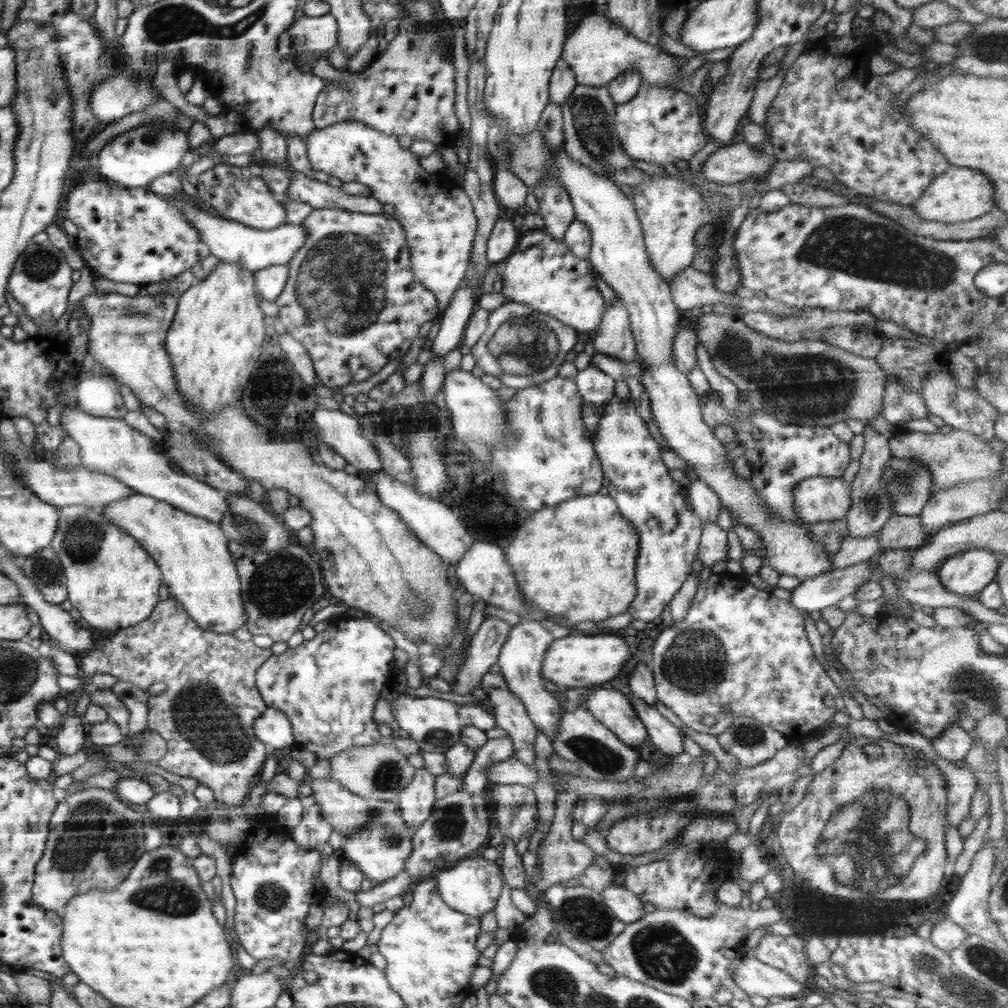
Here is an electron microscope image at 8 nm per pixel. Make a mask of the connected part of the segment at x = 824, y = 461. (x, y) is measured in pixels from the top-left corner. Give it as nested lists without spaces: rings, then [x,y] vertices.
[[[754,411],[751,416],[736,420],[732,427],[744,448],[744,458],[752,468],[750,488],[754,488],[766,502],[770,512],[782,522],[804,526],[812,538],[822,542],[824,550],[835,555],[842,541],[849,536],[845,519],[808,522],[798,517],[794,509],[794,488],[798,482],[813,477],[842,477],[849,466],[850,445],[836,437],[830,427],[798,426],[794,423],[778,422],[774,415]]]

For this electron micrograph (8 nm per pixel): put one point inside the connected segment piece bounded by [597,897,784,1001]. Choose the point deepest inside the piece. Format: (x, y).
(675, 951)

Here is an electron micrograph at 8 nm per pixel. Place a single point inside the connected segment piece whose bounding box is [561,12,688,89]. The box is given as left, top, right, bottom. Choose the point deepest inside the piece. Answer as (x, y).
(597, 51)

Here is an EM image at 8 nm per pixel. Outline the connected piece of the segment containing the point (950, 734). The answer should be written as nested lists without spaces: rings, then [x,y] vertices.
[[[954,724],[931,741],[941,759],[953,761],[964,759],[968,750],[972,748],[972,740],[972,734],[966,732],[958,724]]]

